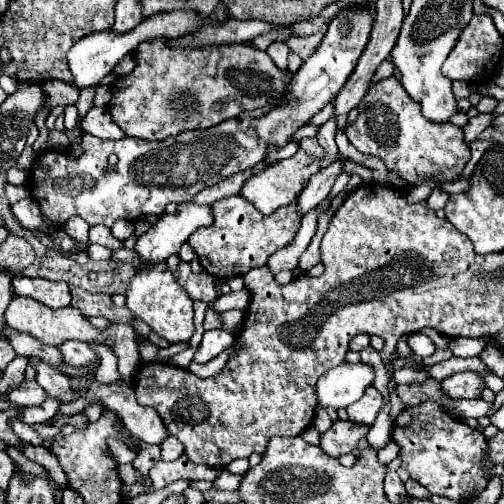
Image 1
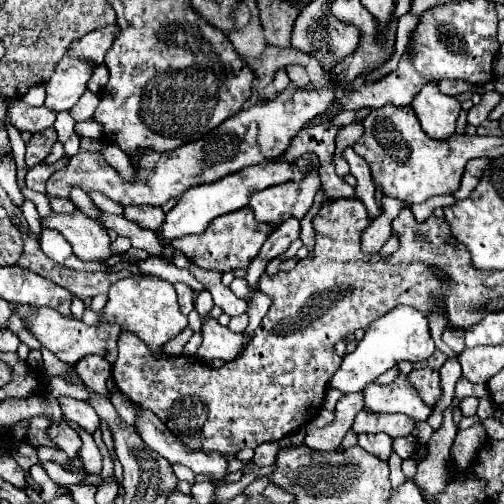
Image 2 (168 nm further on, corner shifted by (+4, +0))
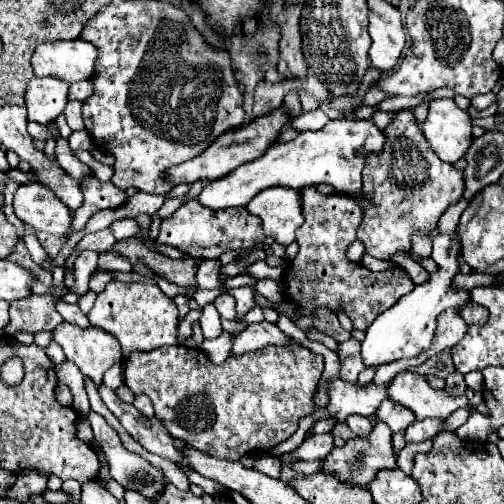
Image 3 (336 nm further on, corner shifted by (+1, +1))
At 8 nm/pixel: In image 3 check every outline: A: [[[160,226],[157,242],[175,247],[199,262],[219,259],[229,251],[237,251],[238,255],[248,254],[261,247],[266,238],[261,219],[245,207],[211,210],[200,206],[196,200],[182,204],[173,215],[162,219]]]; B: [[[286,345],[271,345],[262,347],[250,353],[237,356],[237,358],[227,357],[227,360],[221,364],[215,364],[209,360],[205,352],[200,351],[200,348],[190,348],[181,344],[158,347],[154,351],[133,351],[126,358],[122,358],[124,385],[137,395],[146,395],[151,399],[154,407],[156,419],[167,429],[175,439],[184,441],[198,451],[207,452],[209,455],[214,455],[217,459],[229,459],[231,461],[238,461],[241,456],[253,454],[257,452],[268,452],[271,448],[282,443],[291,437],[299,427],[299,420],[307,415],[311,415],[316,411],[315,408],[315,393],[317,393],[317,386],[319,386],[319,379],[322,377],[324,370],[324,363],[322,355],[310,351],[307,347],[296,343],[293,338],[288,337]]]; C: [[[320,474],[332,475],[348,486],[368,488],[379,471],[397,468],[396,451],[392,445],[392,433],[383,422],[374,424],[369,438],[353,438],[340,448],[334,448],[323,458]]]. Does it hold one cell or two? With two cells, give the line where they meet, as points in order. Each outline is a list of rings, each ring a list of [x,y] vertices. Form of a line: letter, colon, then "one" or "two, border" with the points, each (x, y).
A: one
B: one
C: one

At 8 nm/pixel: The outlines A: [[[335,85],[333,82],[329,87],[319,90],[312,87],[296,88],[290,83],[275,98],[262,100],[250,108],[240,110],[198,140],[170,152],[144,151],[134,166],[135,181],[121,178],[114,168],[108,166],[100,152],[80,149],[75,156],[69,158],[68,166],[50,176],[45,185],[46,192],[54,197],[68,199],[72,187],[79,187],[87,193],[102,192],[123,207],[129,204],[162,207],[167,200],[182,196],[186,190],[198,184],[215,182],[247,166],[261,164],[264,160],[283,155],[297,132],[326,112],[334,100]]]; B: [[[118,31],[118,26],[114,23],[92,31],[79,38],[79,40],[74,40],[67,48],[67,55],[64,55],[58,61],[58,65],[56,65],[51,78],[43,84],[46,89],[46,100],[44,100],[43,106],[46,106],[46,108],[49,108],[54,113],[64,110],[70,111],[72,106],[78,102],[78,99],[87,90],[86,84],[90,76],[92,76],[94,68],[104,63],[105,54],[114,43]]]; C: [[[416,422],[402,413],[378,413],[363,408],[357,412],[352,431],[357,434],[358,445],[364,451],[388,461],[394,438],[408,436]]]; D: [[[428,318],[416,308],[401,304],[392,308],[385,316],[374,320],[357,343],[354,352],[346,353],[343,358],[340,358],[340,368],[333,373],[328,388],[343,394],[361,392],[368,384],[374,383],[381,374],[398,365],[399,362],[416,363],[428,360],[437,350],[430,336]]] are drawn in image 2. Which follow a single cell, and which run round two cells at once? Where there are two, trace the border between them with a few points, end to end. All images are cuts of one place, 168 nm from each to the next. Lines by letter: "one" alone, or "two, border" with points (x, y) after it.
A: one
B: two, border (67, 55), (70, 54), (76, 59), (87, 61), (94, 67)
C: two, border (358, 435), (363, 432), (384, 432), (392, 439)
D: one

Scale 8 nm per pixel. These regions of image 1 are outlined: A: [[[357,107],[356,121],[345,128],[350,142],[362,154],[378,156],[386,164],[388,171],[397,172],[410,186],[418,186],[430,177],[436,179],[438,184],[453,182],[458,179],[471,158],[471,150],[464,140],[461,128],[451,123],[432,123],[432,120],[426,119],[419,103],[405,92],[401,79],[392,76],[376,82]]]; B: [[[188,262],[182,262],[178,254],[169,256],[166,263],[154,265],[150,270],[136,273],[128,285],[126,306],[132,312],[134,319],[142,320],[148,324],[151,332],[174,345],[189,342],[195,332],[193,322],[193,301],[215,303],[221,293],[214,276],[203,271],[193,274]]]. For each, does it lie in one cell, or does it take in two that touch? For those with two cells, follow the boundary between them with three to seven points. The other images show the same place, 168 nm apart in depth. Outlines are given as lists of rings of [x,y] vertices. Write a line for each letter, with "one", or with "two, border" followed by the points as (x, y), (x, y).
A: one
B: two, border (164, 263), (177, 281), (193, 300)

